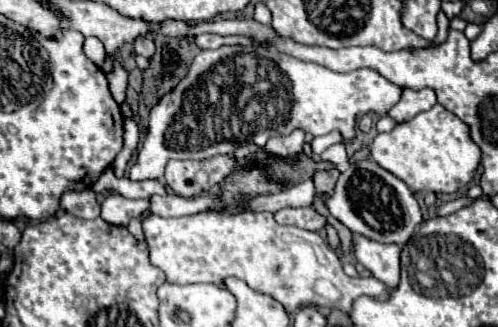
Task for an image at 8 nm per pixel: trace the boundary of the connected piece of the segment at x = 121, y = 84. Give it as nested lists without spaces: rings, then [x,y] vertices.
[[[115,66],[110,74],[106,74],[109,80],[109,90],[117,104],[121,105],[126,100],[126,89],[128,86],[128,72],[121,66]]]

